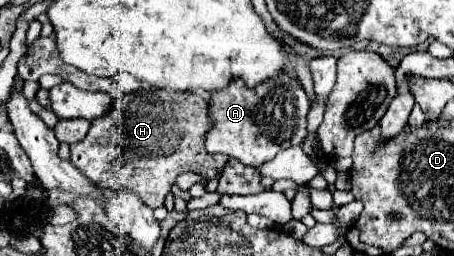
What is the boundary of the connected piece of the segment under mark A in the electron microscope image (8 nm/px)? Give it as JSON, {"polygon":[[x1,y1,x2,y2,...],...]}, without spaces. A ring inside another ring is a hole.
{"polygon":[[276,76,266,84,250,90,242,80,232,80,230,88,214,92,210,112,214,128,206,134,206,150,210,154,226,154,238,158,246,166,262,166,284,148,302,144,306,138,306,116,310,100,292,76]]}

